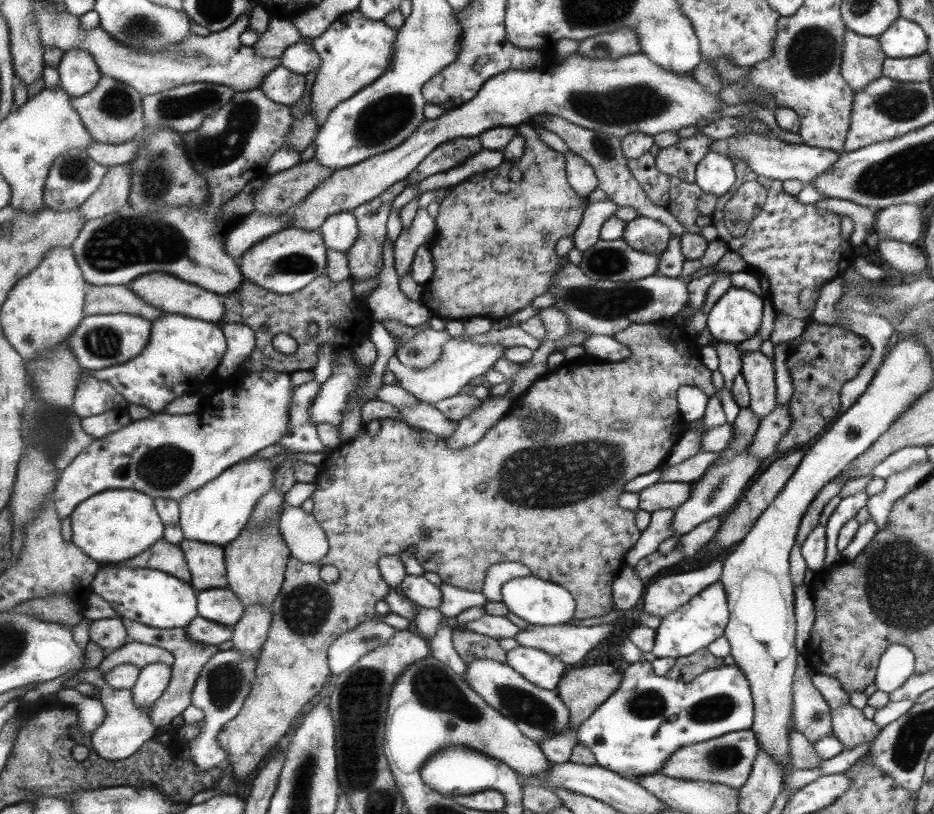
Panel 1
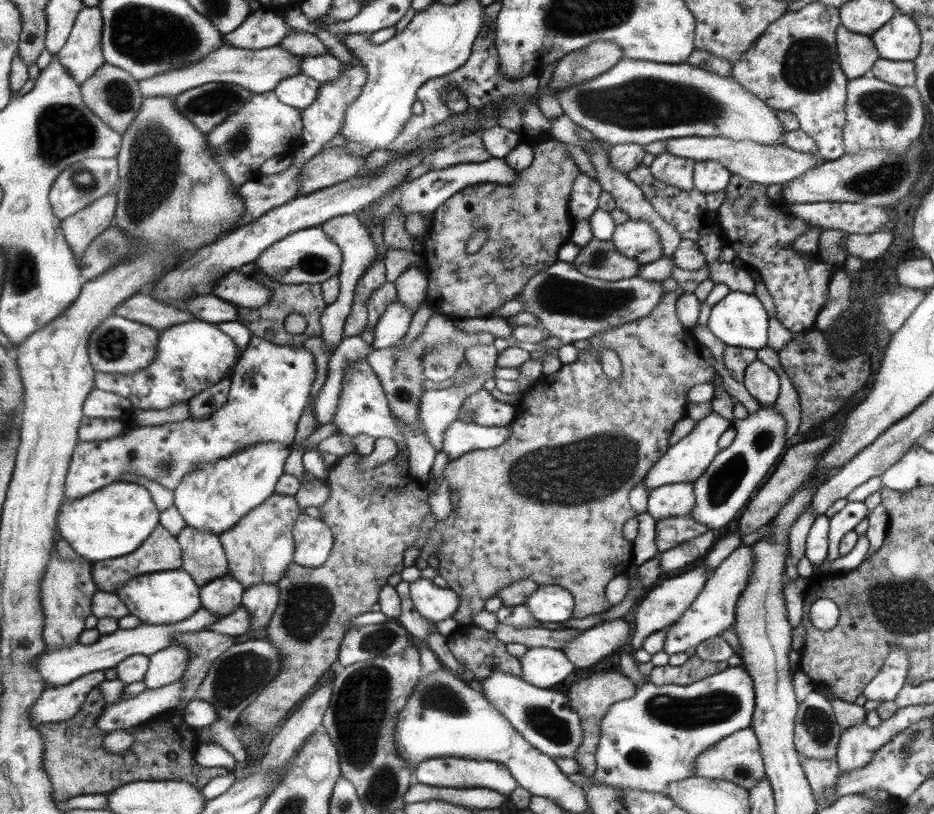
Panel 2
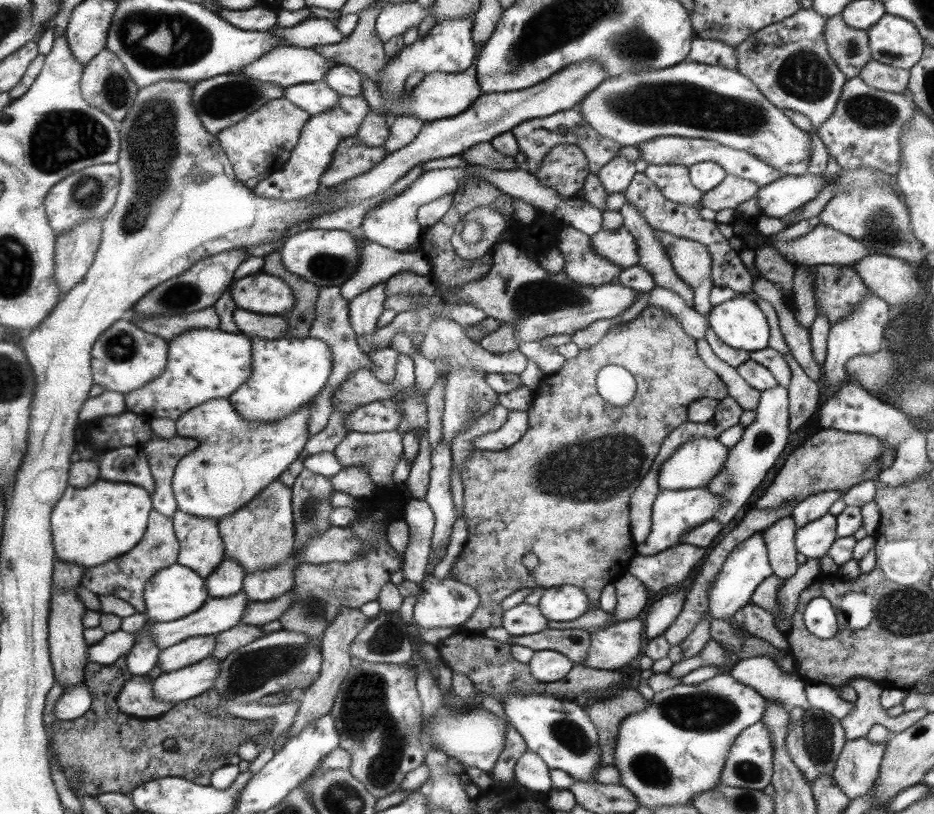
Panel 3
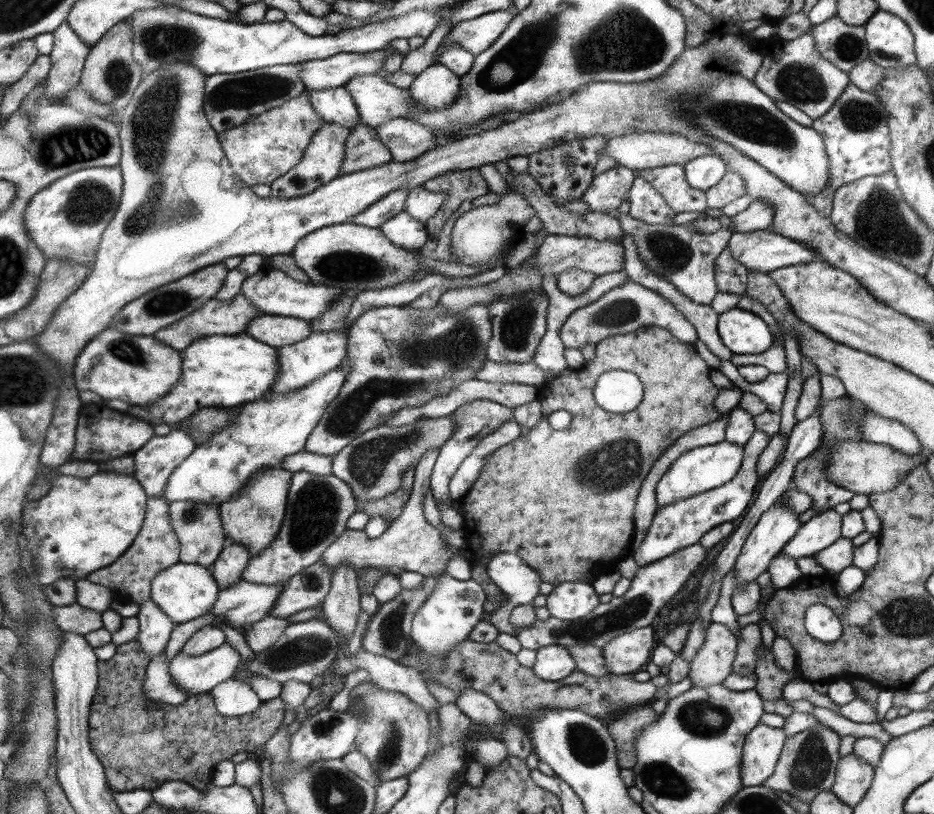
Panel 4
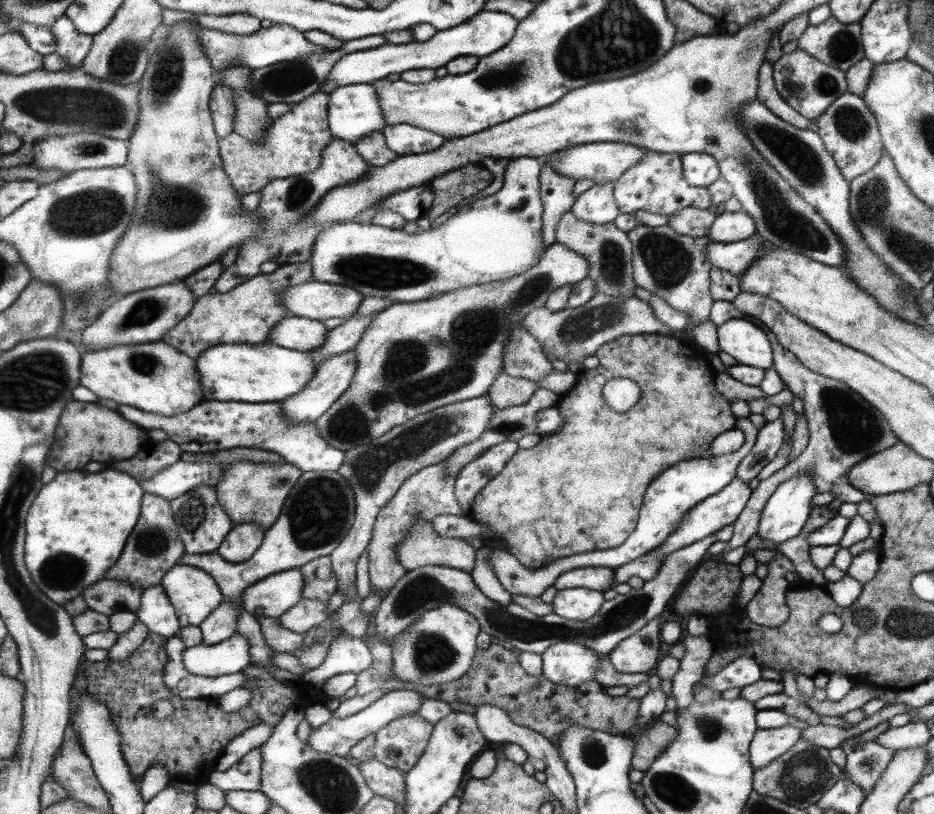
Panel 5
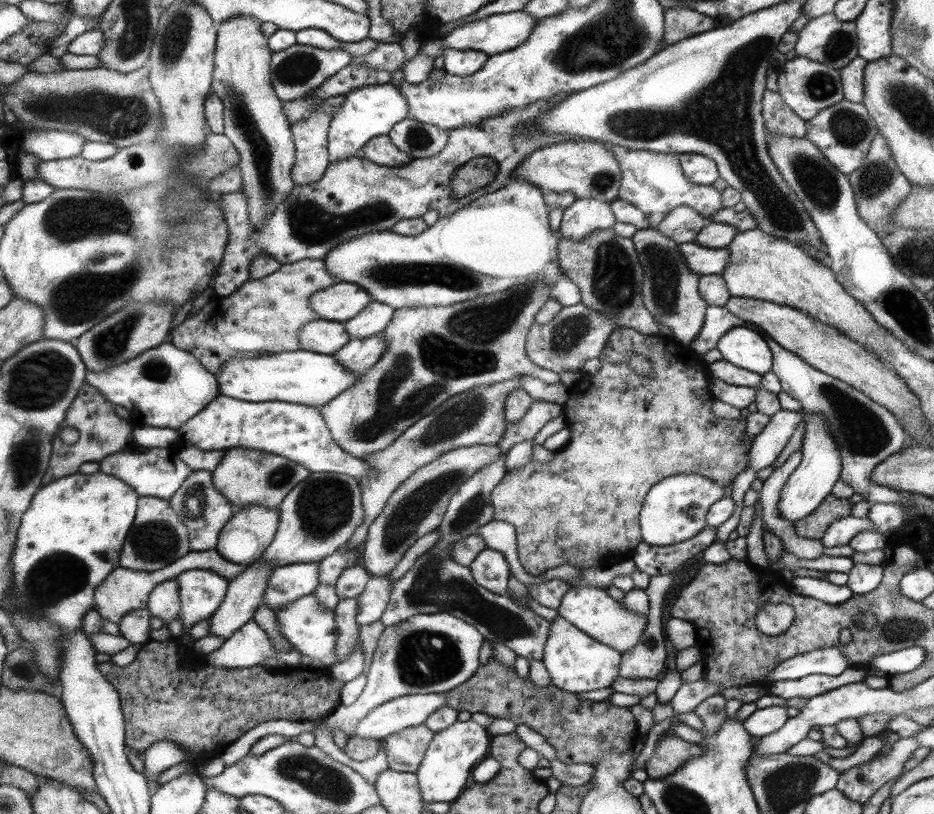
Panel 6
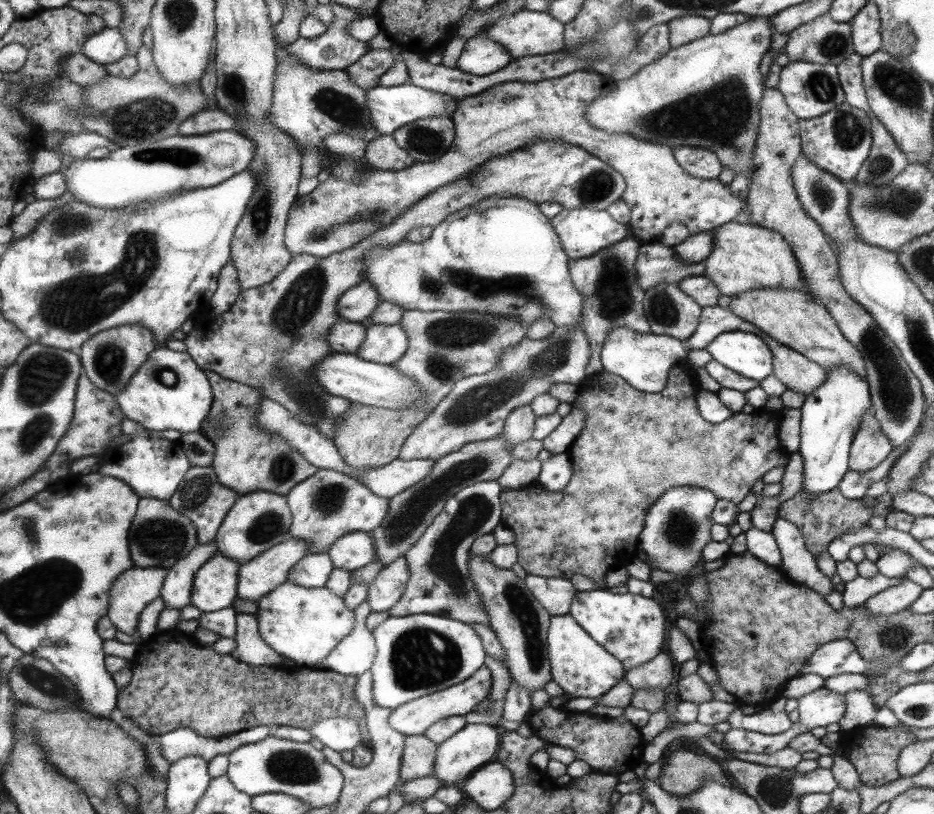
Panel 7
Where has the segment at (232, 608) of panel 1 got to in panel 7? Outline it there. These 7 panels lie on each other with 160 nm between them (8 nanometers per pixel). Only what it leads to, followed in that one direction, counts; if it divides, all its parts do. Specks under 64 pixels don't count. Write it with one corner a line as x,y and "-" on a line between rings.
267,491
239,495
217,530
217,553
243,565
269,548
290,540
289,524
292,524
292,514
289,512
288,504
285,504
285,498
286,495

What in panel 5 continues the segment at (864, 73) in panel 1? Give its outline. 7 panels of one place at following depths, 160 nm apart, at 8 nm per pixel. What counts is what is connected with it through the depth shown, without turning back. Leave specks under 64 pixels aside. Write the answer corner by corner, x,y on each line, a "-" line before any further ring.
829,15
822,24
807,25
797,41
797,49
817,58
823,65
847,71
865,59
861,47
860,25
842,24

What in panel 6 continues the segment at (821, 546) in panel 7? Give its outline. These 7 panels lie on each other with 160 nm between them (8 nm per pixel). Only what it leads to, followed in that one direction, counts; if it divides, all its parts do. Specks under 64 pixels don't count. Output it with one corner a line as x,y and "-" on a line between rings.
831,493
805,518
793,523
794,532
800,537
808,540
821,541
825,530
835,520
849,516
853,504
848,503
845,498
836,499

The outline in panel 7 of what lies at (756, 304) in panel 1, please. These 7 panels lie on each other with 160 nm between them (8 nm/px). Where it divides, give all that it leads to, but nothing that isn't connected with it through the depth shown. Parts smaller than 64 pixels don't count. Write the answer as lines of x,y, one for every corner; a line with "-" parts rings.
722,332
704,348
725,368
757,382
772,374
771,351
750,332

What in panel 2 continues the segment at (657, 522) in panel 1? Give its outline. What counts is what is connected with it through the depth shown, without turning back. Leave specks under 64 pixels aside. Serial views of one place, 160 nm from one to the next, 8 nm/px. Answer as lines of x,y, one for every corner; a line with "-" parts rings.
689,517
663,519
655,524
653,546
658,553
665,552
681,543
707,532
707,526

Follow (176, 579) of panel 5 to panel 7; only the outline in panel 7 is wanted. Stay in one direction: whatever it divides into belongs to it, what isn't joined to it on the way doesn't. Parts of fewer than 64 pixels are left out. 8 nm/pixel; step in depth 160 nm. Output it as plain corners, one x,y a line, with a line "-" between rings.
217,553
207,560
195,576
192,604
201,612
231,608
238,596
237,570
240,564

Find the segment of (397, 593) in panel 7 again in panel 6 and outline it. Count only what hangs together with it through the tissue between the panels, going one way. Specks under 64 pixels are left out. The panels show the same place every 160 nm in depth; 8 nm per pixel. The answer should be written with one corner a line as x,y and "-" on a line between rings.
387,575
370,576
368,578
363,592
355,597
358,606
355,622
358,626
380,620
380,616
390,599
391,588
392,584

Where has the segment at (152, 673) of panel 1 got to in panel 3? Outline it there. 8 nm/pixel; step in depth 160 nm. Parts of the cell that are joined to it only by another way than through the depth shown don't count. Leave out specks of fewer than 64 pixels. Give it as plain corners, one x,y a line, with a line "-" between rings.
215,635
195,636
162,650
159,662
161,672
173,672
197,664
211,655
213,647
215,647

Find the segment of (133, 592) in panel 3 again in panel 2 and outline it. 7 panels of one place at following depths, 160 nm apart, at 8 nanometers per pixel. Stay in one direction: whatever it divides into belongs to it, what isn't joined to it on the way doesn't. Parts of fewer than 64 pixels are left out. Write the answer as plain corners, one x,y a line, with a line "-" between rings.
159,523
151,538
136,552
122,556
120,559
109,559
100,562
93,561
93,579
97,582
97,588
103,592
115,593
121,585
125,585
137,576
163,572
167,570
182,569
184,564
184,553
177,537
173,536
165,526

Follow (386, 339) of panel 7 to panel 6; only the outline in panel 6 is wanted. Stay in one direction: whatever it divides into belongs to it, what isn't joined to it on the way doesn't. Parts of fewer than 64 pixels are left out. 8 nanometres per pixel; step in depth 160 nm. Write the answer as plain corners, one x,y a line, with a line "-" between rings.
377,333
368,337
349,339
333,356
348,371
363,374
381,359
386,351
386,338

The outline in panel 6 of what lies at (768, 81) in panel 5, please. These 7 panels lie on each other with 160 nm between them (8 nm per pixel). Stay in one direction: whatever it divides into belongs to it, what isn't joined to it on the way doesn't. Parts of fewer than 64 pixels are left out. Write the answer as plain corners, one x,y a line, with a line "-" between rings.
779,93
765,94
764,103
764,124
768,132
776,132
781,136
792,136
792,138
803,138
805,131
805,120
797,116
789,109
781,99

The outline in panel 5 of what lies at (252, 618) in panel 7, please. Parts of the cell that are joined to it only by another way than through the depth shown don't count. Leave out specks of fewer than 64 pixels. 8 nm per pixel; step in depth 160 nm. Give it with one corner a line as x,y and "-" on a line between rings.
235,633
218,644
199,644
197,647
187,648
184,663
191,674
199,676
213,678
235,674
251,664
247,649
247,640

